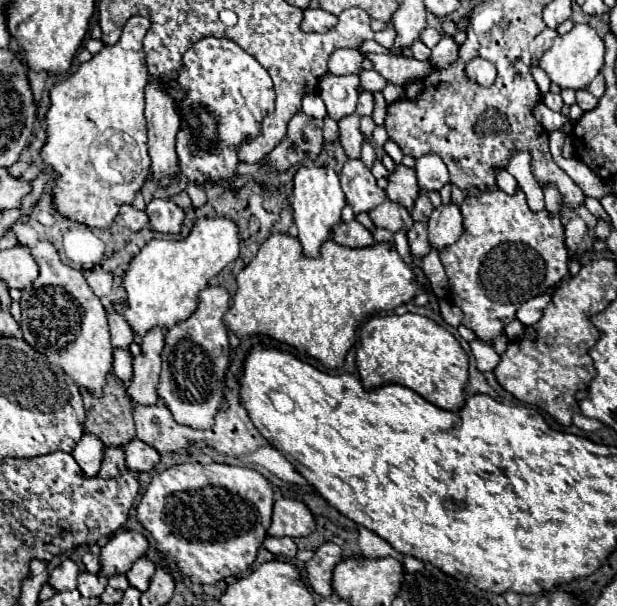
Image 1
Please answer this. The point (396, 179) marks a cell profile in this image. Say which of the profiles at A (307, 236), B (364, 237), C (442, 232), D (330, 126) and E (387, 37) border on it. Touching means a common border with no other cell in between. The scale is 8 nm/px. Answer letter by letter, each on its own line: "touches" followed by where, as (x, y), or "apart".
A: apart
B: apart
C: apart
D: apart
E: apart

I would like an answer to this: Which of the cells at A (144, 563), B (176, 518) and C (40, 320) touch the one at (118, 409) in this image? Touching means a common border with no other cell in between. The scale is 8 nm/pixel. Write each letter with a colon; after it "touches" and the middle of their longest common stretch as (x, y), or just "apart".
A: apart
B: apart
C: touches (101, 391)

